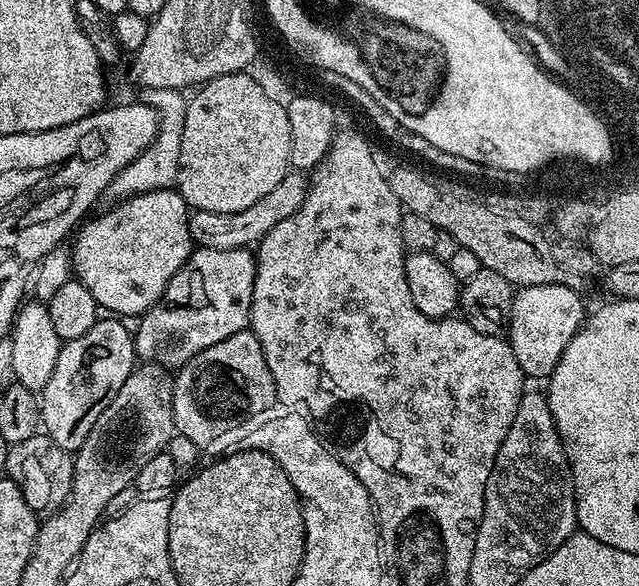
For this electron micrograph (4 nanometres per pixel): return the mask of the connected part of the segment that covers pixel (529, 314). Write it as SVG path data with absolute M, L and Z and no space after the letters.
M563 284L548 286L528 286L518 288L514 293L512 314L508 329L508 343L520 362L523 377L545 381L554 372L556 362L564 354L568 342L582 327L588 312L582 305L579 289L569 288Z

